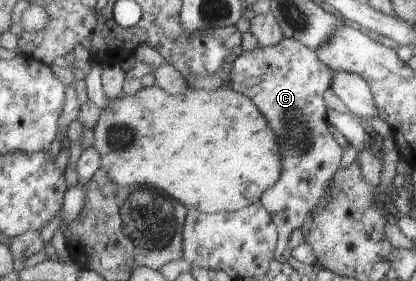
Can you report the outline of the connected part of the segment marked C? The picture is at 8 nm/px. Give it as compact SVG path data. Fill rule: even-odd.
M285 38L276 46L242 51L232 60L234 70L230 88L255 102L270 122L270 128L278 134L278 140L282 141L282 176L260 200L273 214L278 226L276 259L279 260L287 257L289 235L293 230L301 229L319 202L329 196L335 176L341 169L344 146L341 138L329 127L330 109L325 100L334 71L320 60L317 51L293 38Z

